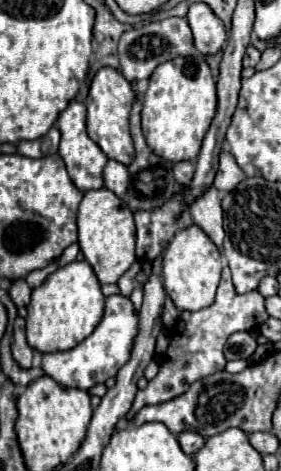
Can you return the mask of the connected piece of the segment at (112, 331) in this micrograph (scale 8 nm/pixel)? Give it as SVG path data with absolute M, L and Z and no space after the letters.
M111 295L105 301L105 315L101 323L95 327L95 331L69 351L45 353L43 371L63 387L77 387L87 391L93 385L105 383L109 377L117 375L119 367L129 361L129 351L133 347L135 335L137 335L137 313L133 309L133 303L123 295Z

